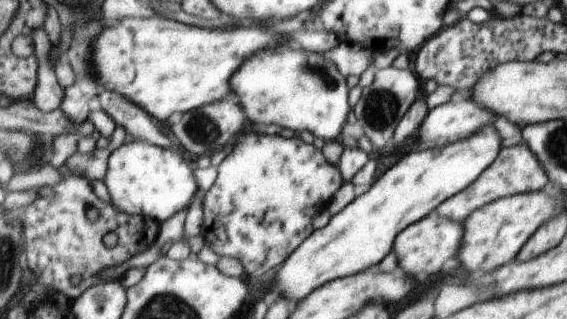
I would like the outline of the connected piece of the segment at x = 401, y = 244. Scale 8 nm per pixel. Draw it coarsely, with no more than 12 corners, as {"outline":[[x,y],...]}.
{"outline":[[433,213],[393,238],[397,270],[418,281],[456,258],[464,227]]}

